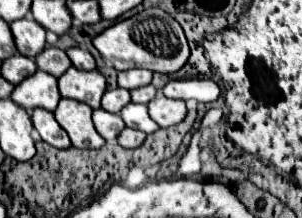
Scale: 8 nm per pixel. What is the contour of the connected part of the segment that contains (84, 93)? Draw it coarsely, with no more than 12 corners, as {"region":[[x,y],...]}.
{"region":[[71,66],[59,78],[63,98],[99,108],[105,76]]}

